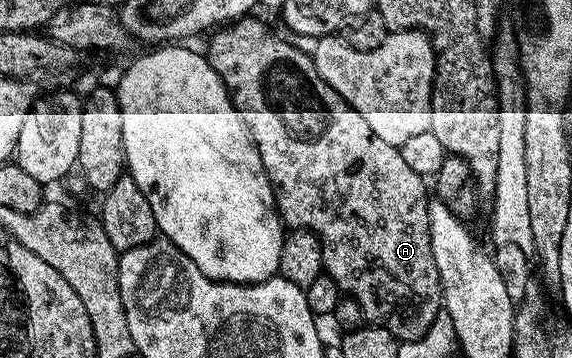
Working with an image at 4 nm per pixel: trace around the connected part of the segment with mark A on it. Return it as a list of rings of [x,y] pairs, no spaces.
[[[243,18],[227,23],[219,27],[214,37],[210,40],[210,49],[205,49],[204,55],[209,60],[212,70],[220,74],[220,78],[226,87],[226,93],[230,95],[230,101],[238,107],[238,115],[241,123],[246,123],[245,131],[251,141],[258,147],[258,153],[262,159],[264,170],[270,179],[270,185],[274,188],[274,202],[278,205],[278,212],[282,216],[283,225],[287,229],[306,228],[309,232],[315,232],[322,244],[322,266],[325,275],[332,279],[342,288],[347,297],[355,299],[362,307],[365,319],[371,325],[379,328],[387,328],[391,334],[399,340],[419,340],[432,326],[432,322],[443,311],[442,287],[436,270],[436,262],[430,256],[430,201],[426,196],[427,181],[408,162],[404,162],[401,151],[395,145],[384,142],[376,134],[372,134],[372,126],[364,122],[364,118],[352,107],[316,70],[313,55],[309,51],[301,52],[294,44],[285,44],[282,40],[270,36],[270,32],[258,20]]]

